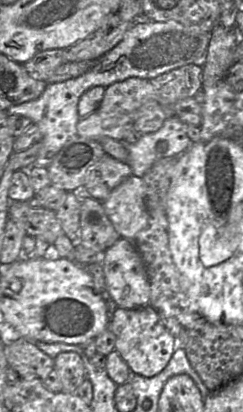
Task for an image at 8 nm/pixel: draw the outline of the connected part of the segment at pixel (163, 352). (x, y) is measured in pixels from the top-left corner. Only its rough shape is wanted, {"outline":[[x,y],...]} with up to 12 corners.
{"outline":[[149,305],[116,308],[109,328],[133,373],[160,373],[178,345]]}

